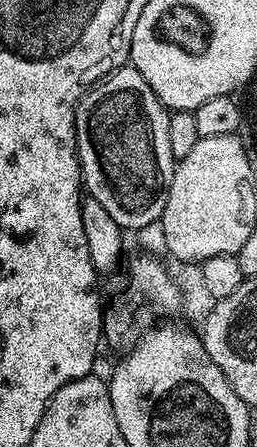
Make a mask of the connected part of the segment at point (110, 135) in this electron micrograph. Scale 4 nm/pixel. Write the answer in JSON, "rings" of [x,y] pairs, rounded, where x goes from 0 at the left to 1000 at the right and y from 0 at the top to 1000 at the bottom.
{"rings":[[[521,148],[451,152],[307,226],[292,244],[292,324],[335,436],[377,443],[467,510],[537,515],[630,485],[689,365],[673,336],[658,336],[658,244],[623,228],[611,210],[595,210],[580,183],[549,174]]]}

